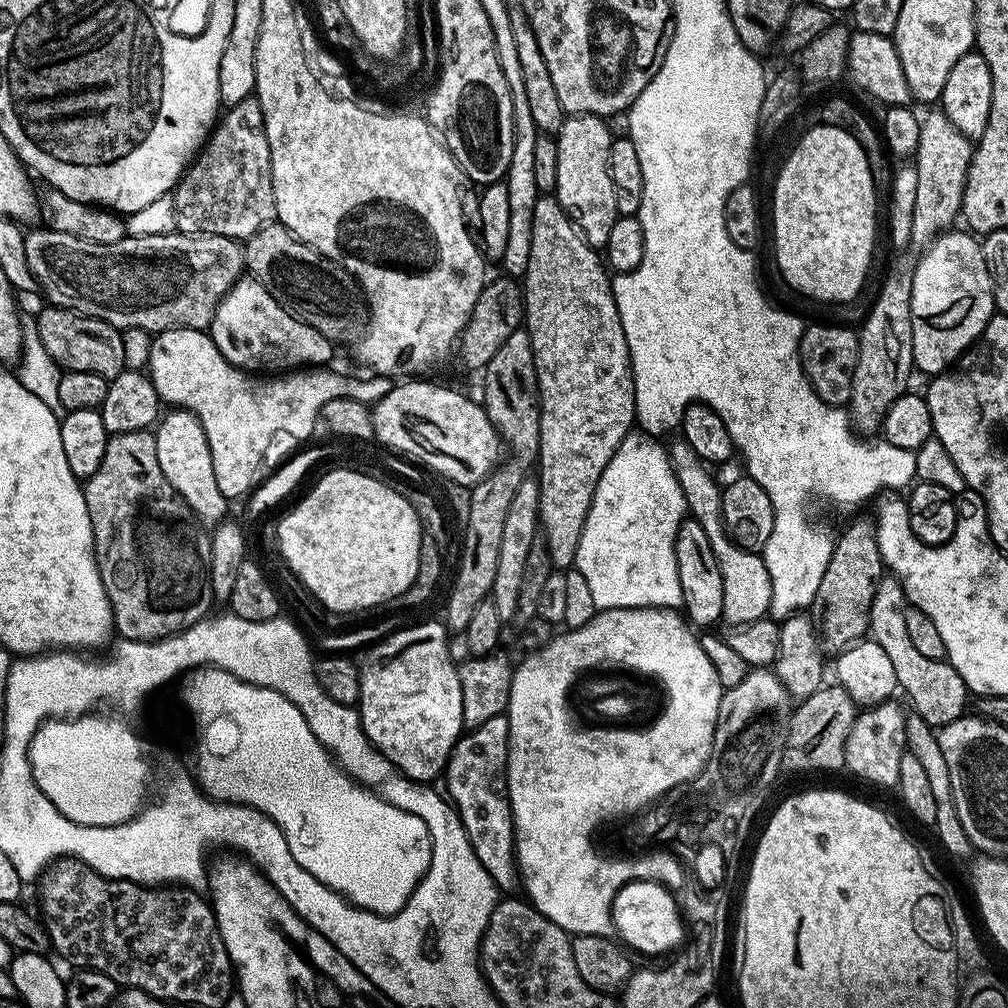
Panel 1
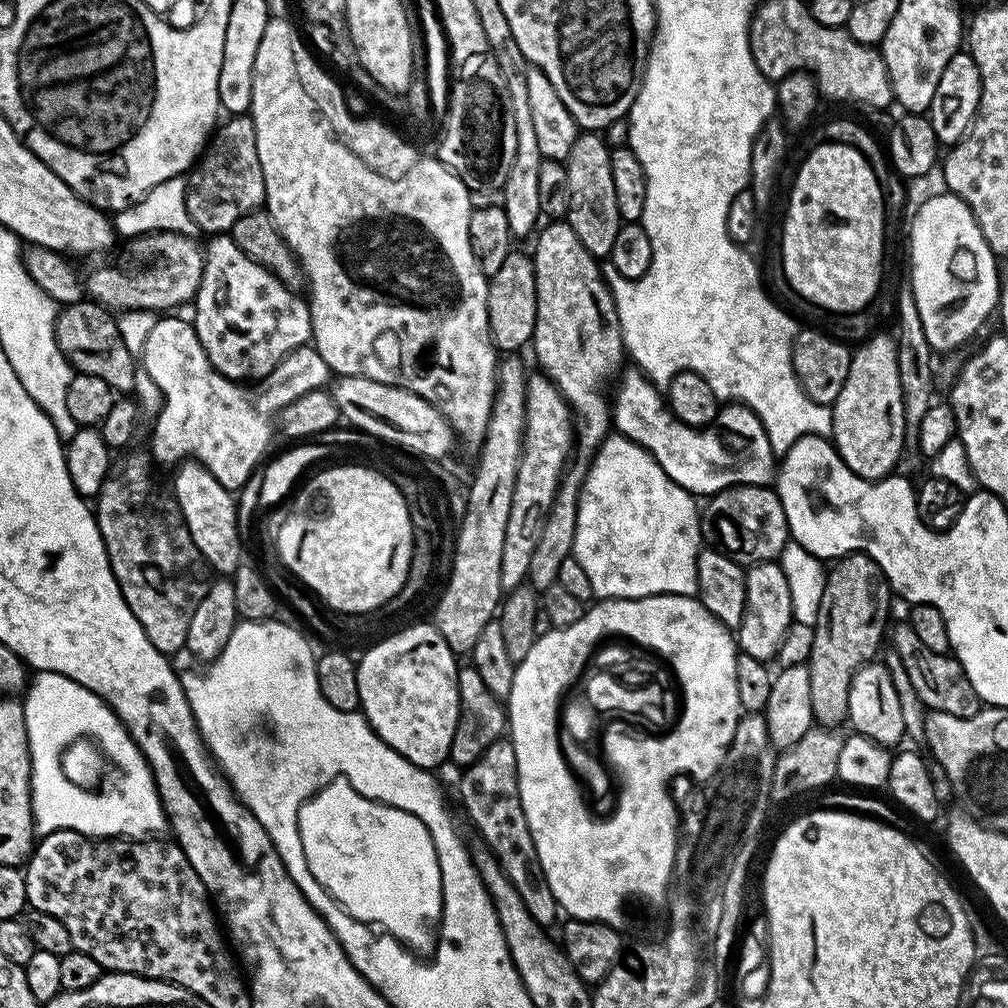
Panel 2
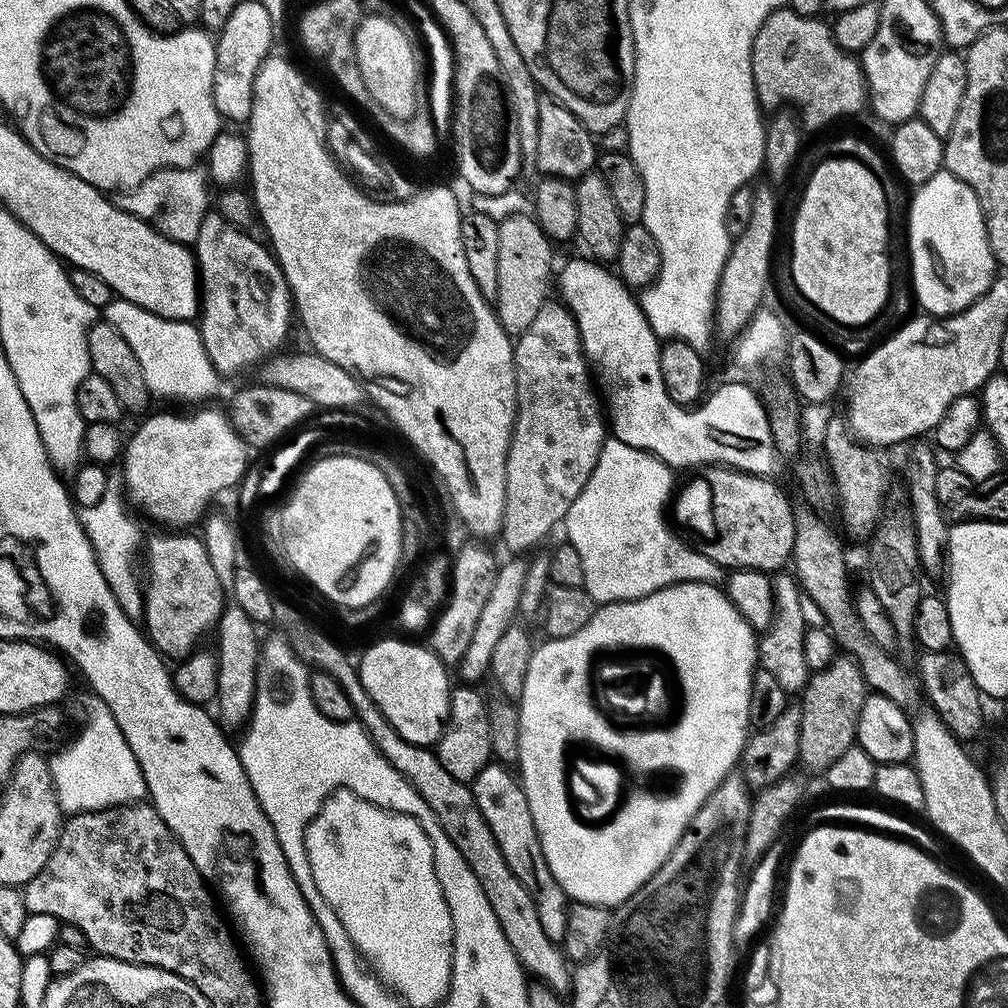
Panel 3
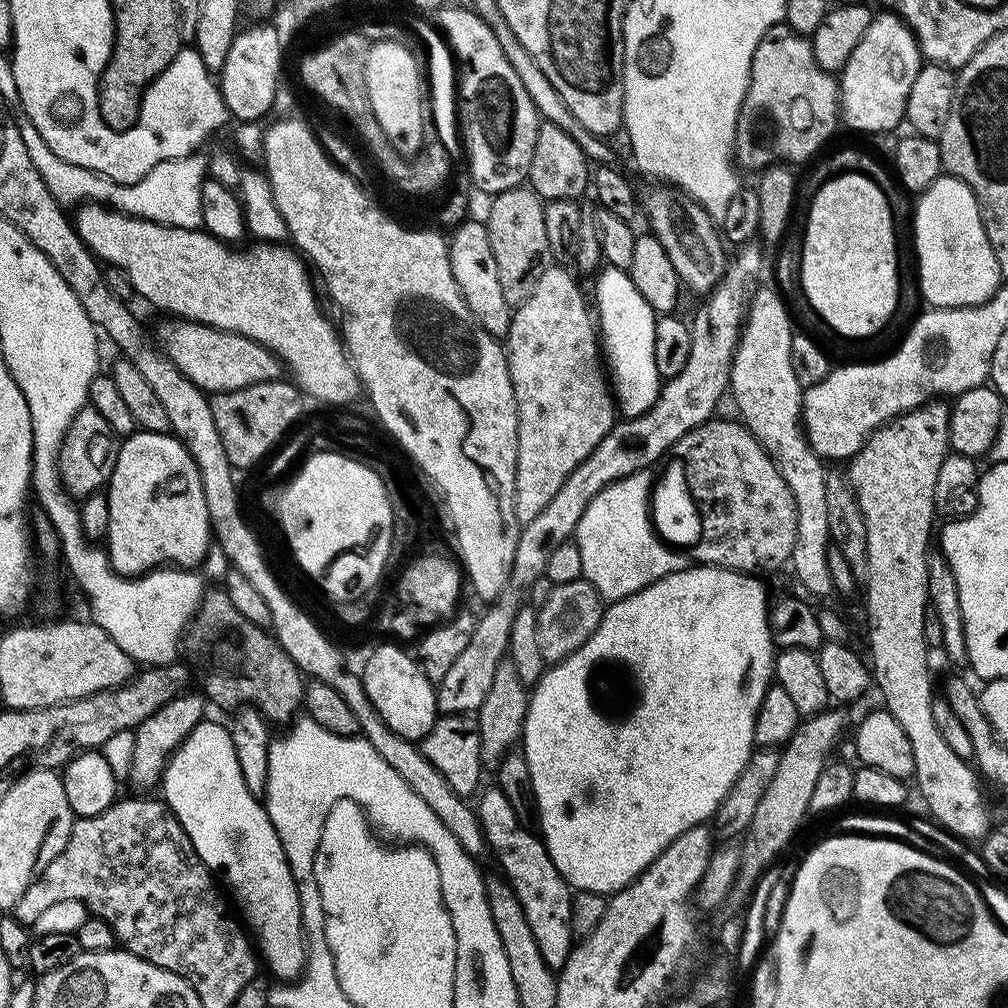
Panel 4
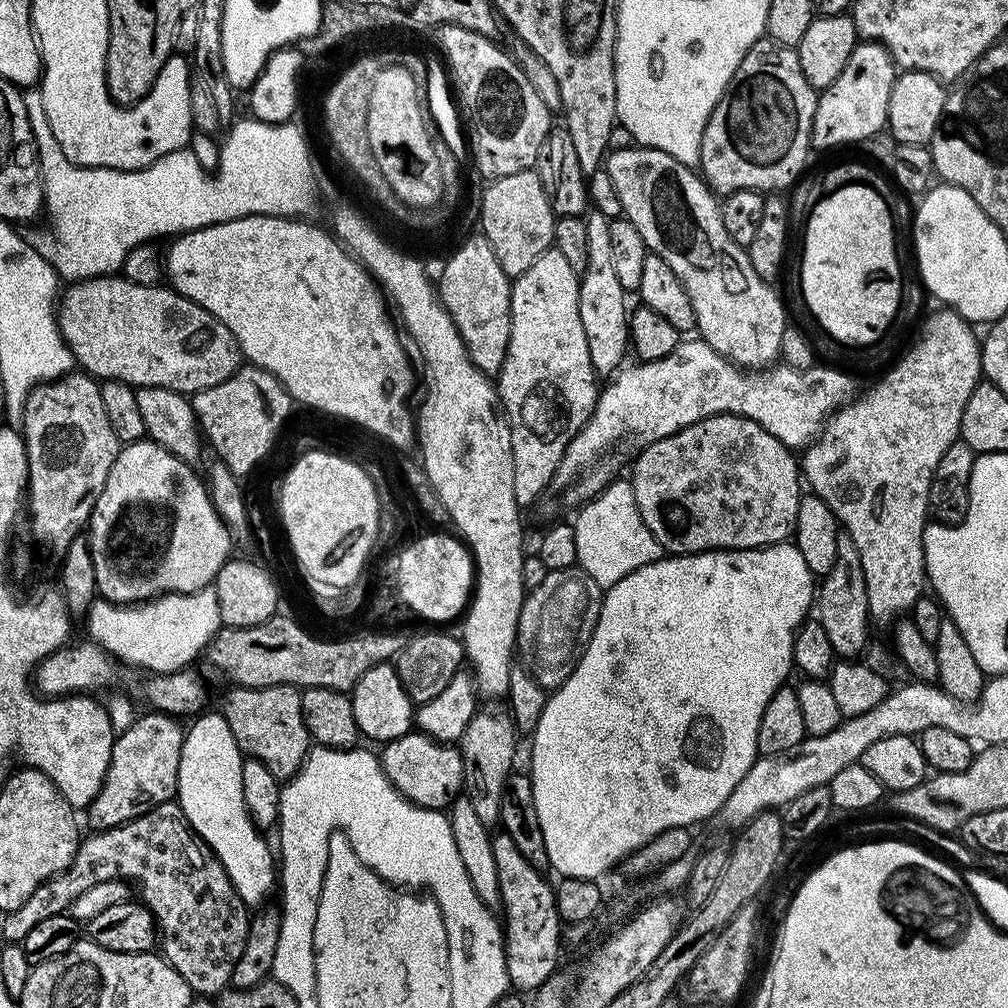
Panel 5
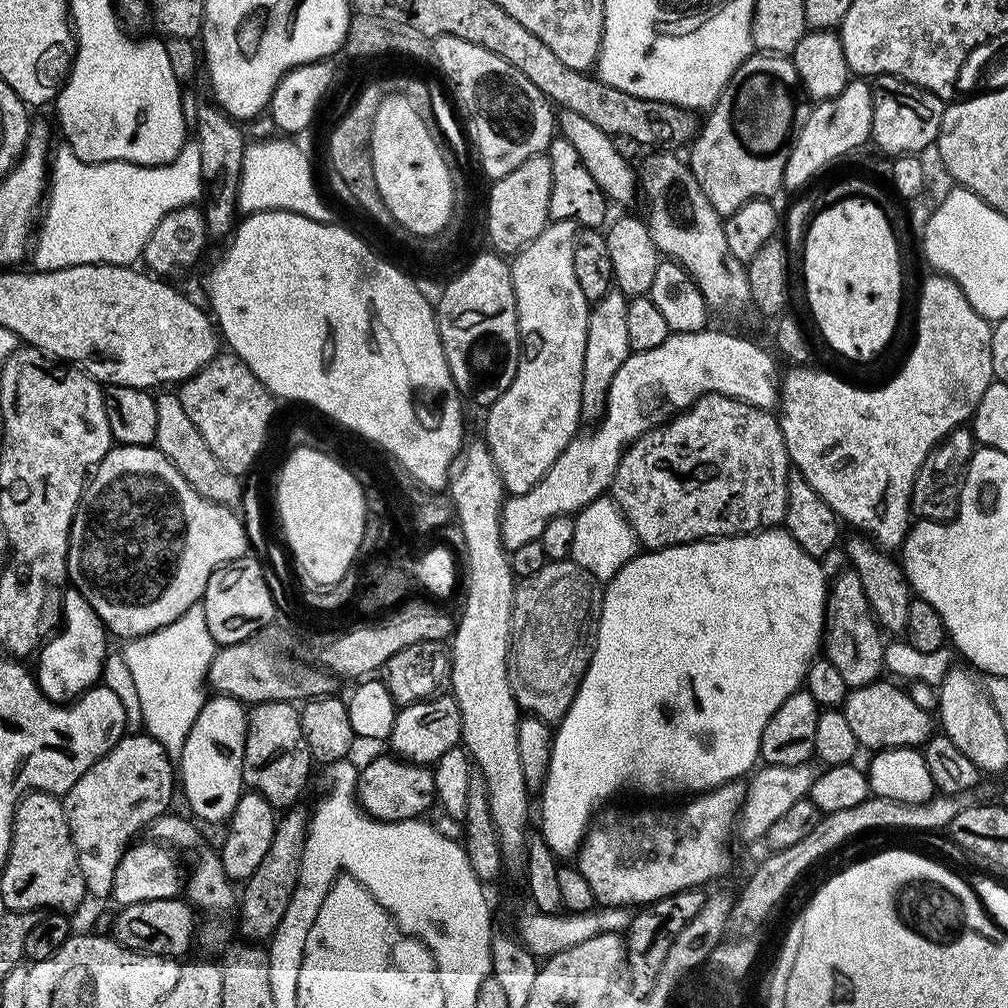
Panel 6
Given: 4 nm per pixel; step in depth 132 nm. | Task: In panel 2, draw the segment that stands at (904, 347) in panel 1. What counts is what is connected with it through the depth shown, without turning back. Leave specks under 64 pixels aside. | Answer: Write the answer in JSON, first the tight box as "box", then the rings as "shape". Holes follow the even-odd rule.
{"box":[830,330,906,480],"shape":[[[881,330],[876,335],[865,340],[853,351],[850,362],[850,374],[846,374],[846,383],[838,398],[830,406],[832,409],[832,434],[831,442],[836,452],[858,474],[867,480],[881,480],[883,476],[893,475],[897,471],[896,463],[900,455],[906,451],[904,443],[904,391],[900,377],[898,340],[895,335],[887,336],[887,331]]]}

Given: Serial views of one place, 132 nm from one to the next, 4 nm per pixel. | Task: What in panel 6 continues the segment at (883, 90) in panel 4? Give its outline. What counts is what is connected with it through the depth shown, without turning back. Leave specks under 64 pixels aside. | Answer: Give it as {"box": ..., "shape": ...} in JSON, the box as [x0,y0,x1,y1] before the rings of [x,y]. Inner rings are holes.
{"box":[783,79,872,193],"shape":[[[849,79],[846,90],[838,94],[838,98],[819,101],[809,111],[806,122],[790,150],[790,158],[786,158],[783,187],[799,193],[827,164],[836,159],[847,157],[850,150],[869,143],[872,135],[872,85],[867,79]]]}

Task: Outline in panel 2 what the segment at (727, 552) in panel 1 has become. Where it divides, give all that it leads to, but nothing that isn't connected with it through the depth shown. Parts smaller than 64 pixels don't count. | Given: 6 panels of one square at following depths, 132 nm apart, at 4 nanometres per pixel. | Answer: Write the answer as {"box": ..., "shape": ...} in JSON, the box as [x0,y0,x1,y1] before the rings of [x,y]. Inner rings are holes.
{"box":[734,563,792,662],"shape":[[[779,563],[753,564],[745,571],[746,578],[746,610],[740,623],[735,629],[734,639],[739,651],[750,658],[758,658],[765,662],[775,661],[778,650],[786,638],[788,629],[792,627],[792,607],[790,606],[790,585],[786,583],[786,574],[782,574]]]}

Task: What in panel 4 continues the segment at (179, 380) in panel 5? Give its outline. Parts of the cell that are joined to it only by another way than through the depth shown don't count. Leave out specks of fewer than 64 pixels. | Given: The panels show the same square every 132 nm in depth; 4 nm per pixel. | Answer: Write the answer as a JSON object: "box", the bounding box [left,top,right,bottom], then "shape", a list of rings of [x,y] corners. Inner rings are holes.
{"box":[160,318,282,394],"shape":[[[168,318],[160,328],[162,352],[168,356],[206,394],[242,390],[258,382],[281,379],[282,362],[266,346],[241,336],[238,332],[224,332],[209,324],[195,324],[193,320]]]}

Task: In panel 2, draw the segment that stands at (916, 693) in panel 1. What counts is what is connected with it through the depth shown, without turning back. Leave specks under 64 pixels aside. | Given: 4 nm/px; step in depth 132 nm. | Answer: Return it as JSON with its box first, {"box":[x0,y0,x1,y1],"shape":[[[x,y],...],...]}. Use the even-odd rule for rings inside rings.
{"box":[890,622,982,718],"shape":[[[900,622],[895,628],[896,625],[890,632],[891,651],[896,652],[898,658],[902,658],[906,675],[910,678],[914,690],[918,690],[918,698],[924,703],[925,709],[954,714],[954,718],[970,718],[978,714],[982,707],[980,695],[978,690],[974,690],[974,686],[970,686],[970,678],[966,678],[966,670],[955,656],[928,649],[907,622]]]}

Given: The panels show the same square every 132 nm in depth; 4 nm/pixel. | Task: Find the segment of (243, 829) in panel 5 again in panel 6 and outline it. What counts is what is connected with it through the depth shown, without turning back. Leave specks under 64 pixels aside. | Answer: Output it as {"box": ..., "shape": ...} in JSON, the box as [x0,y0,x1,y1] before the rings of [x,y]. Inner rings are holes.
{"box":[178,695,248,825],"shape":[[[213,695],[205,699],[178,758],[178,780],[182,788],[184,784],[184,796],[192,807],[191,815],[197,821],[209,820],[212,824],[223,825],[231,820],[244,788],[242,762],[247,733],[248,712],[245,705],[229,696]]]}

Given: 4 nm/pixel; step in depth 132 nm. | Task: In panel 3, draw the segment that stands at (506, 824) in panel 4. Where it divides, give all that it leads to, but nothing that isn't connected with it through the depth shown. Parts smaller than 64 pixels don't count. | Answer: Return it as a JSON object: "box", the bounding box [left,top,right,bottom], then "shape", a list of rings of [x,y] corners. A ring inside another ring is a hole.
{"box":[470,762,570,941],"shape":[[[489,762],[470,781],[470,787],[474,802],[478,802],[478,810],[482,810],[482,818],[486,818],[486,826],[490,826],[494,834],[494,842],[498,842],[498,850],[502,850],[502,858],[506,858],[506,866],[510,866],[510,870],[514,870],[514,878],[518,878],[518,882],[530,890],[530,898],[534,898],[534,906],[538,906],[542,930],[546,930],[550,939],[563,941],[570,901],[562,886],[558,886],[558,878],[550,874],[550,866],[546,866],[546,854],[542,854],[542,842],[534,826],[534,814],[530,814],[530,802],[517,773],[509,765]]]}

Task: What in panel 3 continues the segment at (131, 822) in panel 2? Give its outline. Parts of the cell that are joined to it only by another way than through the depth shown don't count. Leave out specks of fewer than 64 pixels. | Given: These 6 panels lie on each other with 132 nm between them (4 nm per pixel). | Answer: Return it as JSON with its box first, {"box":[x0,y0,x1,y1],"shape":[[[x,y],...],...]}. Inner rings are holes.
{"box":[48,699,148,814],"shape":[[[93,699],[91,703],[88,721],[73,738],[72,745],[54,753],[48,760],[56,797],[61,809],[68,814],[118,808],[121,804],[143,801],[148,794],[138,758],[134,758],[134,750],[130,750],[118,722],[101,700]]]}

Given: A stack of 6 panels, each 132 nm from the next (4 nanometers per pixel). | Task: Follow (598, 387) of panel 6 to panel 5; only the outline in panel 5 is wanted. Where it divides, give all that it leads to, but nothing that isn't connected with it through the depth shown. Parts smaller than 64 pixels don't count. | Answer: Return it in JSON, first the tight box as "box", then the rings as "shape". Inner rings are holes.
{"box":[578,210,630,378],"shape":[[[592,210],[584,216],[584,221],[586,222],[586,270],[579,273],[578,318],[582,318],[582,331],[588,339],[590,362],[597,377],[608,378],[625,363],[624,355],[629,355],[630,352],[628,338],[630,296],[624,291],[622,282],[618,282],[612,260],[609,217]]]}

